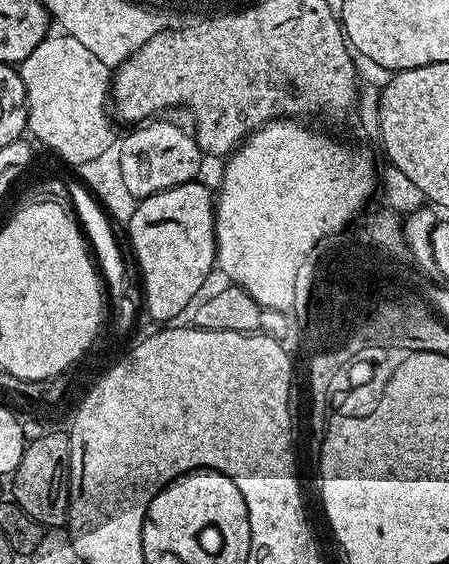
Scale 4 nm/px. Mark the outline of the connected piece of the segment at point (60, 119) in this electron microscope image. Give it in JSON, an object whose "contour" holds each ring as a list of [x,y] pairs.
{"contour":[[[47,35],[20,65],[26,91],[26,122],[35,141],[51,148],[60,159],[79,166],[99,157],[116,142],[115,121],[108,111],[112,72],[76,38],[54,35]]]}

